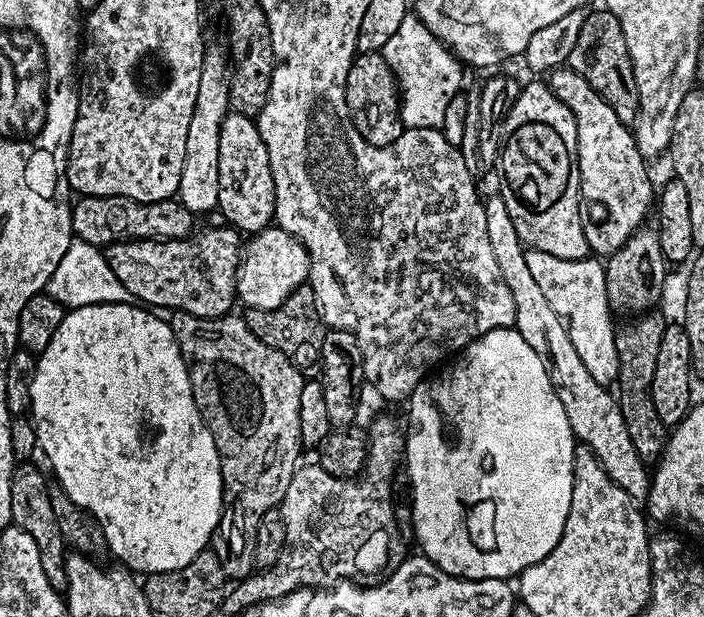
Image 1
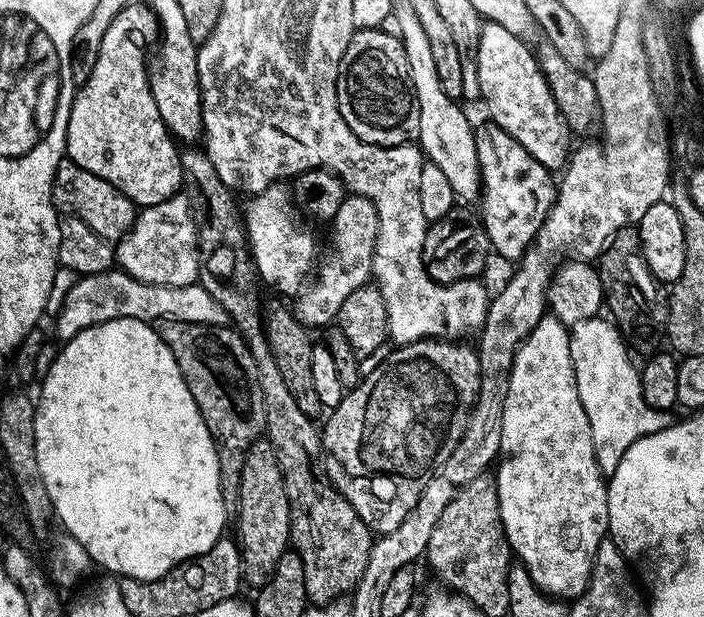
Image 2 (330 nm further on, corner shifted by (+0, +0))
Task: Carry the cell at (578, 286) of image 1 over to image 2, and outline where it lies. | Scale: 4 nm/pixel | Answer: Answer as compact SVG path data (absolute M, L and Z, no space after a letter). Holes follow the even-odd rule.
M603 315L591 316L571 325L568 337L570 358L574 362L574 378L578 382L578 398L582 398L582 410L586 410L586 418L590 418L594 454L605 477L610 478L614 470L618 470L622 454L626 454L626 450L630 450L638 438L646 438L670 427L674 416L671 411L655 412L646 398L642 398L637 365L632 365L625 337L611 319Z

